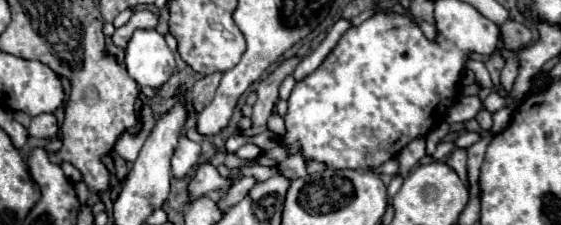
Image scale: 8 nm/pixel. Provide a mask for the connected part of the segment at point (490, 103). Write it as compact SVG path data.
M491 92L485 99L485 107L492 114L500 110L506 104L508 97L502 97L497 92Z

